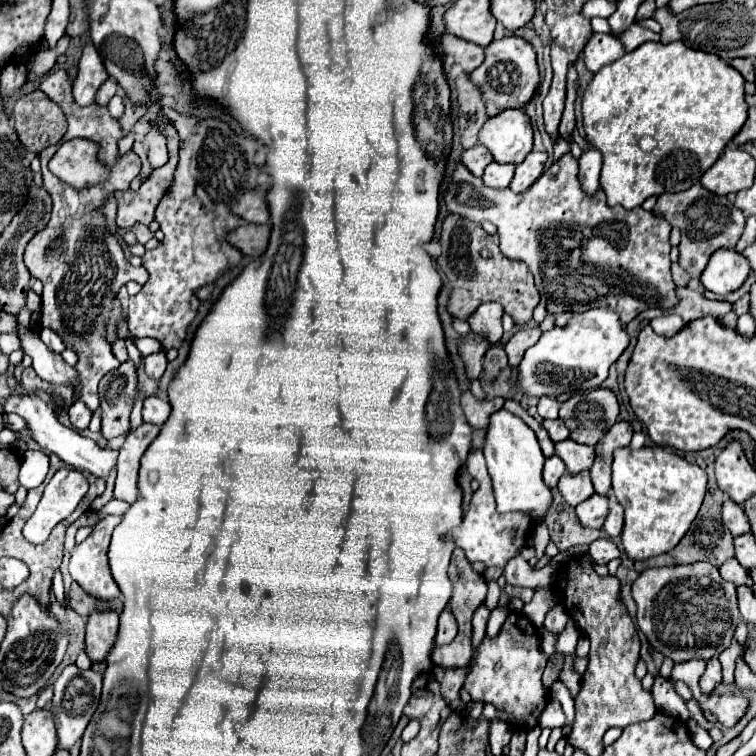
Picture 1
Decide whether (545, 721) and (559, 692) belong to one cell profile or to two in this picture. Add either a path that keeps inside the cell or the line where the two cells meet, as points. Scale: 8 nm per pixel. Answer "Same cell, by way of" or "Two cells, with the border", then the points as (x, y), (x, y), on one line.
Two cells, with the border (550, 698), (554, 698), (555, 700), (558, 700), (560, 702), (563, 708), (563, 712), (565, 713), (567, 719), (567, 725)

